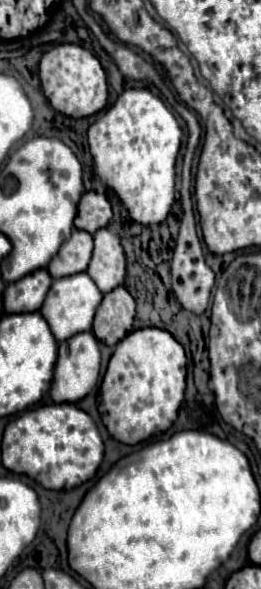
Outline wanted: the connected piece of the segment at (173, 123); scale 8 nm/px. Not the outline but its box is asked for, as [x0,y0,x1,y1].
[89,89,183,223]

